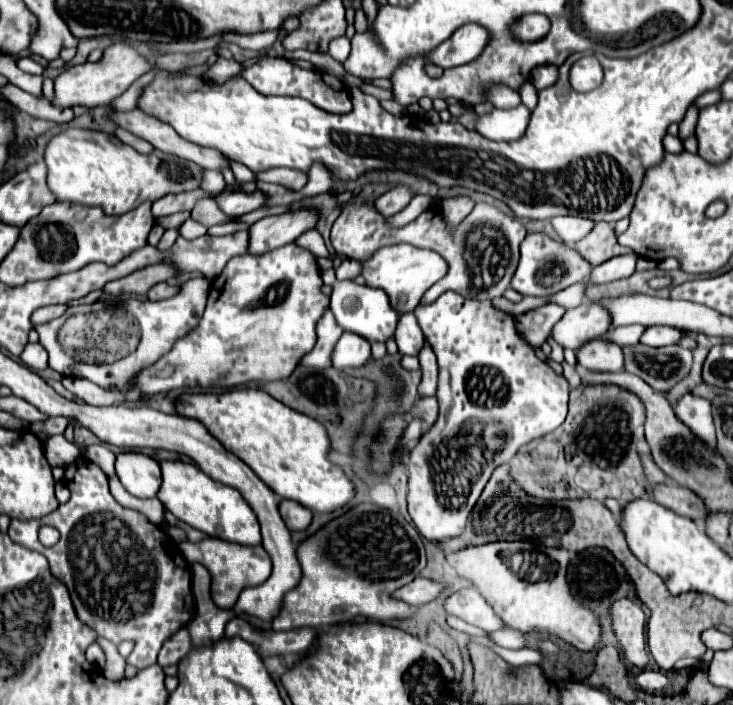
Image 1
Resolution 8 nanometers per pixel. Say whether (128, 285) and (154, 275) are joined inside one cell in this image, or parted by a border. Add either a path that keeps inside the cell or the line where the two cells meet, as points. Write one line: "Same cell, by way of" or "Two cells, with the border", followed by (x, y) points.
Same cell, by way of (141, 282)

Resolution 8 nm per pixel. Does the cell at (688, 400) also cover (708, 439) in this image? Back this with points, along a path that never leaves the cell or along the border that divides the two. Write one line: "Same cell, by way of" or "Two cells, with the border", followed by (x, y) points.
Same cell, by way of (700, 412)

